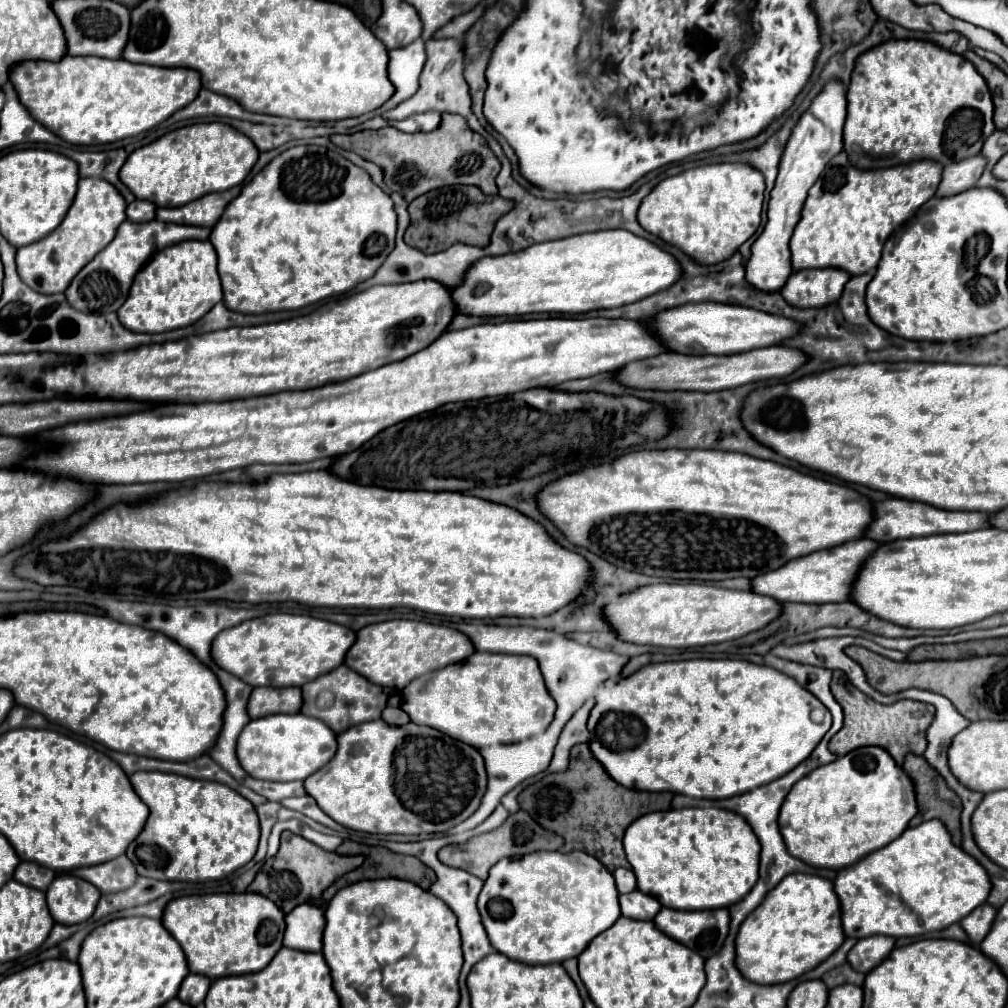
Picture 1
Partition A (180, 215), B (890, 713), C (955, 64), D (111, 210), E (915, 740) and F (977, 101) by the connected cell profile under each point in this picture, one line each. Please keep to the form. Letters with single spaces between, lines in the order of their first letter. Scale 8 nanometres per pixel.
A
B E
C F
D

